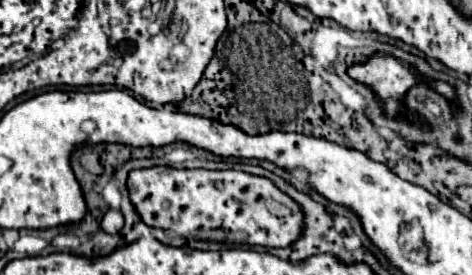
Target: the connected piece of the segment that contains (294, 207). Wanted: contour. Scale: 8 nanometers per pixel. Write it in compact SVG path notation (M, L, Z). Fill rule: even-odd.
M156 166L156 168L146 168L146 170L132 170L130 176L128 176L128 190L130 190L130 200L132 204L136 206L138 214L142 216L142 220L148 224L148 226L154 226L154 228L162 228L162 230L168 230L172 228L174 234L182 236L182 238L194 238L194 240L210 240L210 242L226 242L226 244L260 244L260 246L266 246L266 248L286 248L290 246L300 230L302 230L302 210L300 206L288 198L284 192L280 192L272 180L268 178L260 178L260 176L252 176L252 174L246 174L246 172L236 172L236 170L220 170L220 172L212 172L212 170L178 170L178 168L168 168L168 166Z

